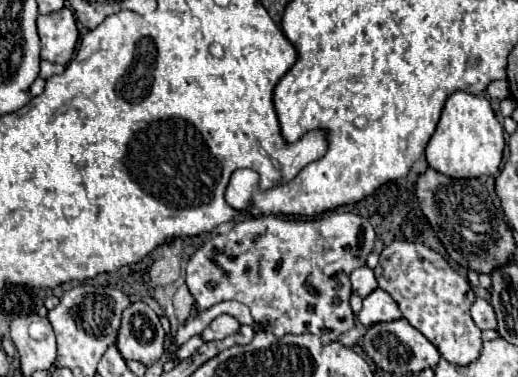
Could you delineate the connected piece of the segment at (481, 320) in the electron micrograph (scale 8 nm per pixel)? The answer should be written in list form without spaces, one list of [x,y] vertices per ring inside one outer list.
[[[476,298],[472,308],[470,308],[470,314],[472,314],[472,320],[476,322],[476,326],[480,330],[486,330],[486,328],[492,328],[496,330],[496,316],[494,316],[494,308],[482,300],[482,298]]]

